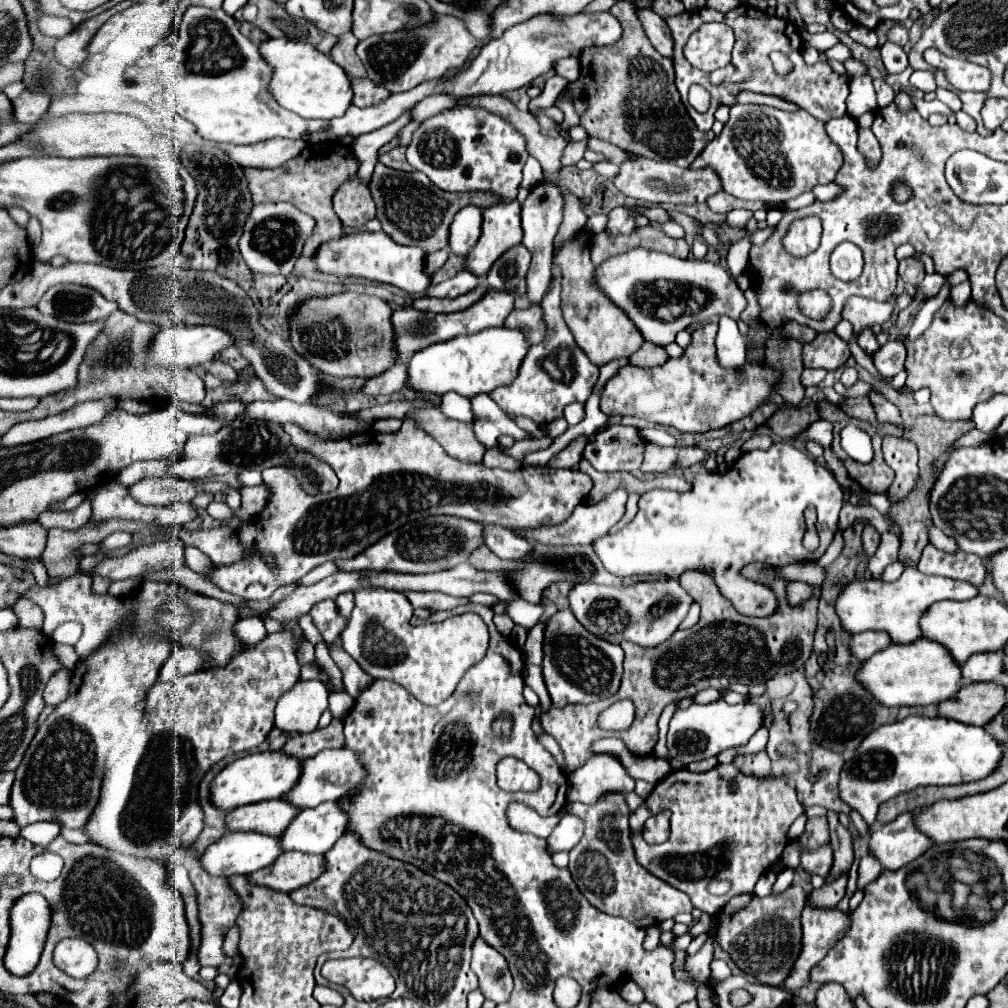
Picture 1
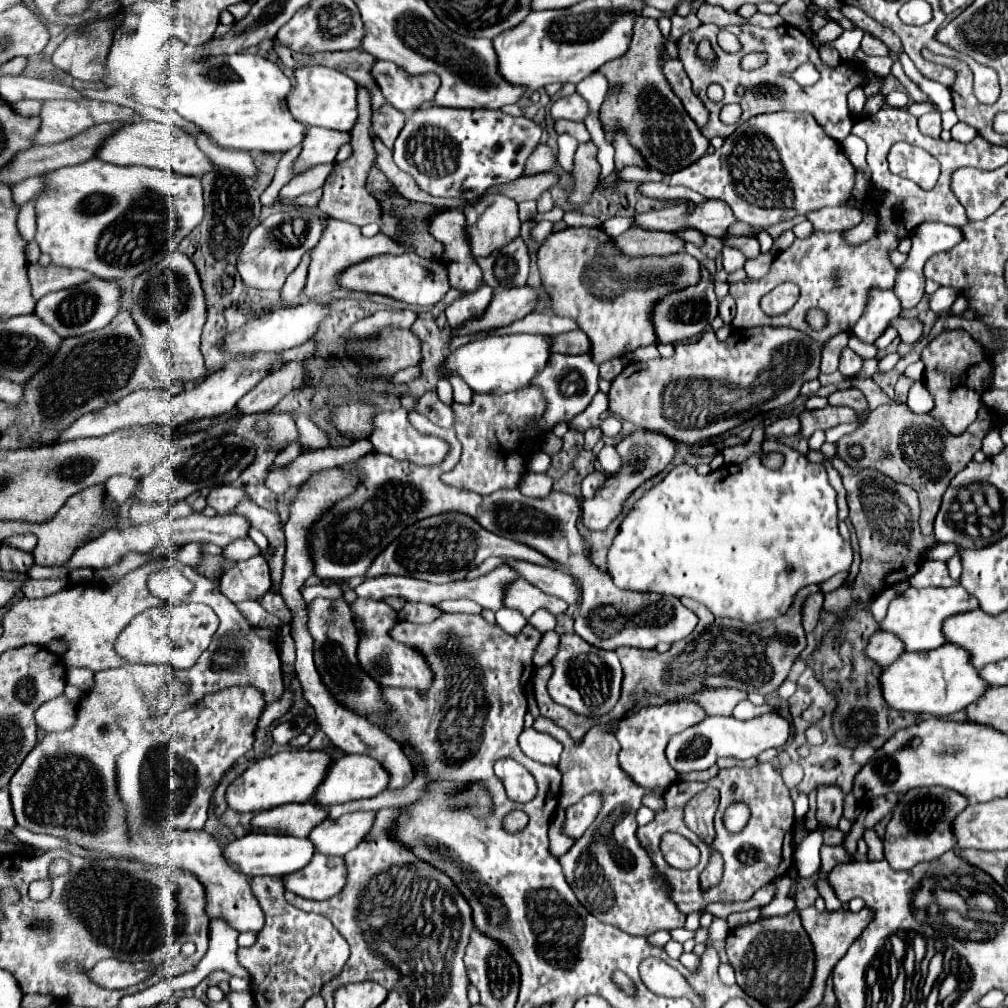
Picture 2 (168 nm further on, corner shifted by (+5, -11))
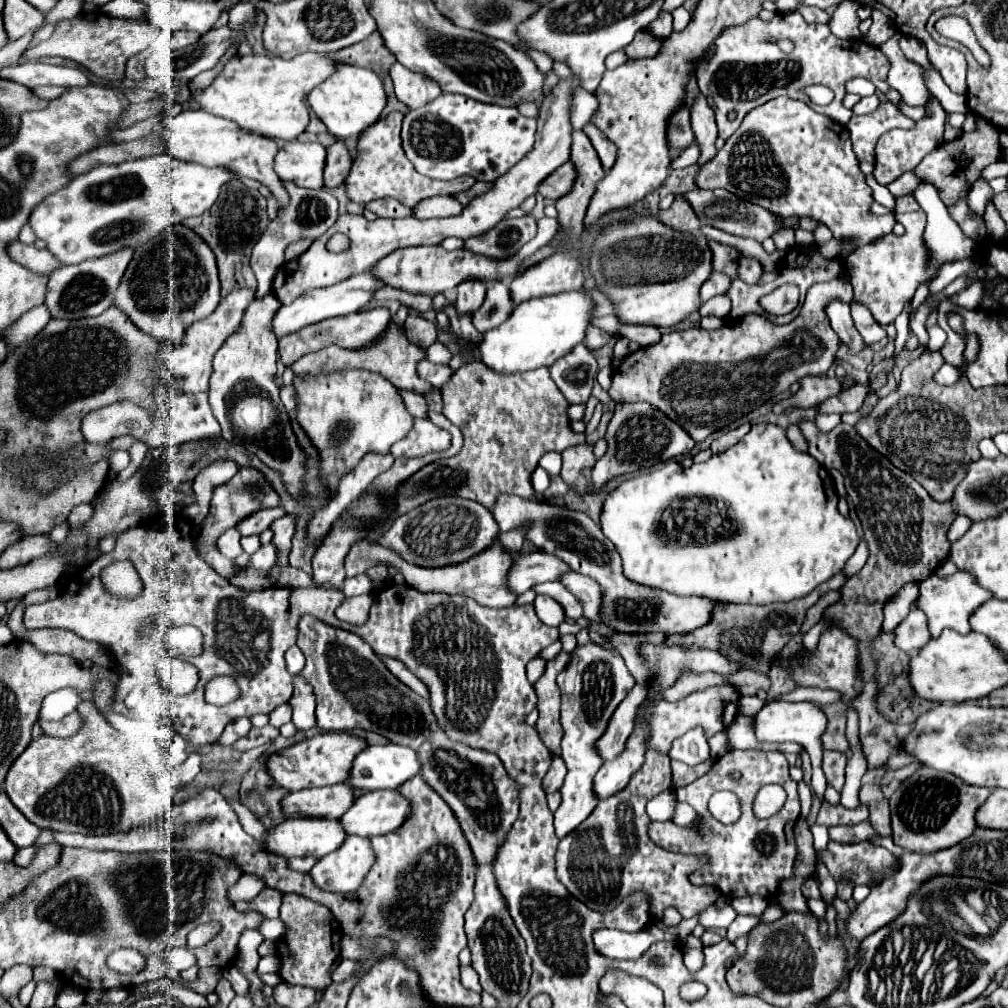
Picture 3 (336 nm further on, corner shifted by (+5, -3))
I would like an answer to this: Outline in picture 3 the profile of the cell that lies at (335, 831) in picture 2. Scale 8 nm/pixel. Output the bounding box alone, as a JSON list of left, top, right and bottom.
[342,791,412,837]

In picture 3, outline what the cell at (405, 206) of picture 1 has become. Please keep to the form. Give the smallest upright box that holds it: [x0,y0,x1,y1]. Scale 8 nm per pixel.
[538,161,578,201]

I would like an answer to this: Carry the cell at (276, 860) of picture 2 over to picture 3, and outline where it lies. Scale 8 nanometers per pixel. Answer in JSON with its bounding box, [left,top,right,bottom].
[266,817,346,857]

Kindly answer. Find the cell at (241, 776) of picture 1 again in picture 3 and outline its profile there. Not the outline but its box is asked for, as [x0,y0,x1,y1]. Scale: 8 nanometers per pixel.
[268,731,368,791]

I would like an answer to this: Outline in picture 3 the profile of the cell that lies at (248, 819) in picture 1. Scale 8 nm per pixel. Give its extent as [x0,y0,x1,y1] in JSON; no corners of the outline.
[282,785,356,819]

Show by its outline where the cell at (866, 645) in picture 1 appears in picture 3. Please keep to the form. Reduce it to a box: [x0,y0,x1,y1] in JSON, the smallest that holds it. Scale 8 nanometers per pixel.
[896,609,932,655]

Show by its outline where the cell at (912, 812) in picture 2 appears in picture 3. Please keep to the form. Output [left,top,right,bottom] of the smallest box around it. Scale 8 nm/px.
[890,767,990,853]

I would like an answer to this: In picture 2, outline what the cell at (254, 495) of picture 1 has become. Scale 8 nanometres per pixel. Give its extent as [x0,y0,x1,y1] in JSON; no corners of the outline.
[266,439,372,495]

